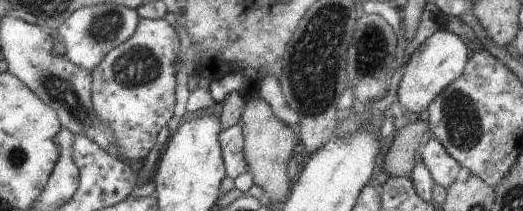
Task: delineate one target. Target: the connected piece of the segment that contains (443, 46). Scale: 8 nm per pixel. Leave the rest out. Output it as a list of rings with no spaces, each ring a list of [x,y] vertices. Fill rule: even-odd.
[[[440,27],[428,39],[426,39],[419,48],[416,49],[408,59],[408,62],[403,64],[403,76],[401,77],[396,100],[402,105],[404,111],[409,113],[424,114],[427,111],[429,104],[448,86],[451,85],[463,73],[463,68],[469,59],[470,44],[453,32],[449,32],[445,27]]]

